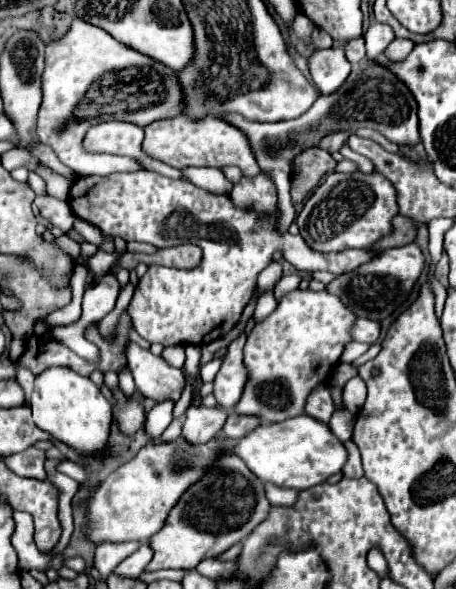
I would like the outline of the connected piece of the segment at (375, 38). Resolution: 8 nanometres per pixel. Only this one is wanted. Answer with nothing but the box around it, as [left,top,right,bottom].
[364,23,394,57]

